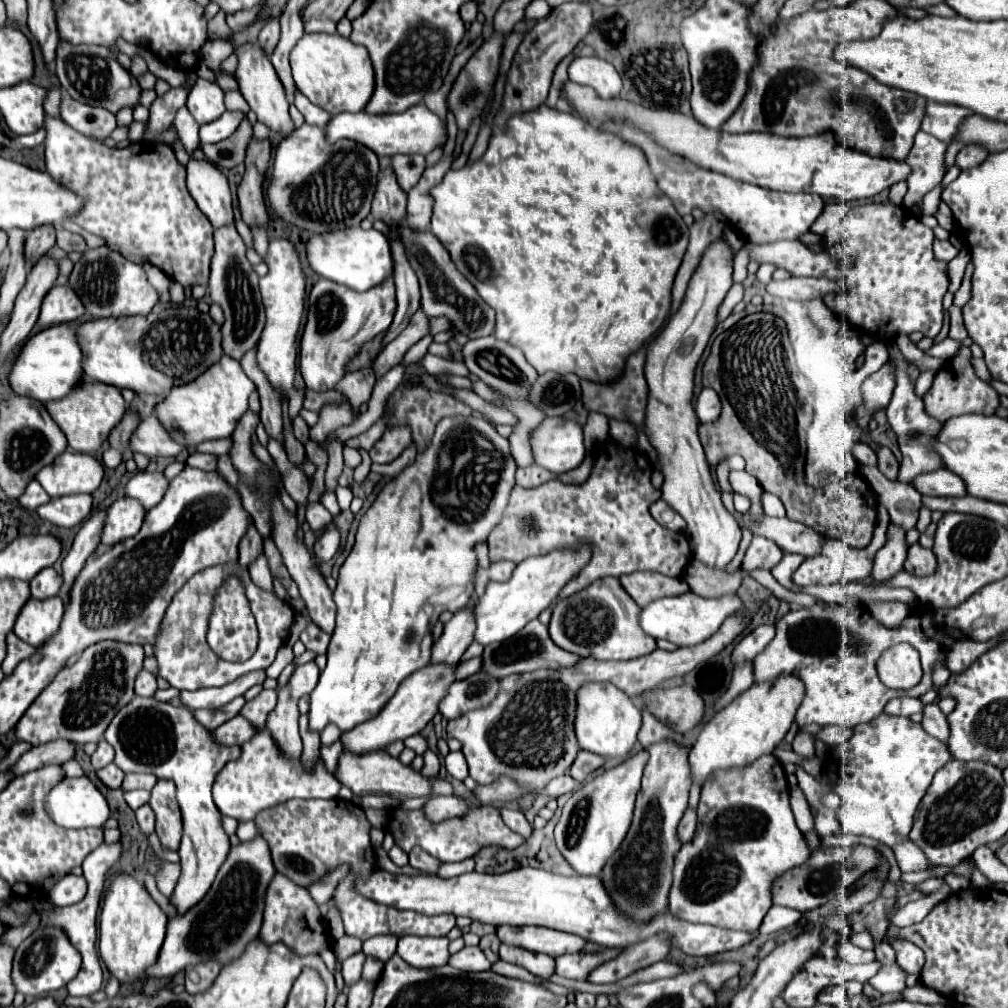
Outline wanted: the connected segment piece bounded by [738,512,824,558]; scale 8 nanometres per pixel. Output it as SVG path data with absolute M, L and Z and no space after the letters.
M742 512L738 524L750 530L754 536L764 536L768 540L774 540L784 552L796 552L806 558L820 554L824 536L788 518L772 518L772 516L756 518L750 512Z

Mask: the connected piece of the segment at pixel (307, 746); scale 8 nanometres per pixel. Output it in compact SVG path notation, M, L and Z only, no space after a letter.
M302 714L300 716L300 736L302 736L302 744L304 744L304 764L308 768L312 768L314 760L318 758L316 754L320 754L320 734L316 732L308 732L308 716Z

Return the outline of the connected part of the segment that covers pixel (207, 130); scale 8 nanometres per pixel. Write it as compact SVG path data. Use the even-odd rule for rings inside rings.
M224 112L218 120L200 126L200 142L220 142L226 140L228 136L232 136L236 132L236 128L240 126L240 122L244 120L244 112Z

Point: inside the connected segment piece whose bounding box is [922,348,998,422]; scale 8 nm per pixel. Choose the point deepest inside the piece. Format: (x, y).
(956, 390)

